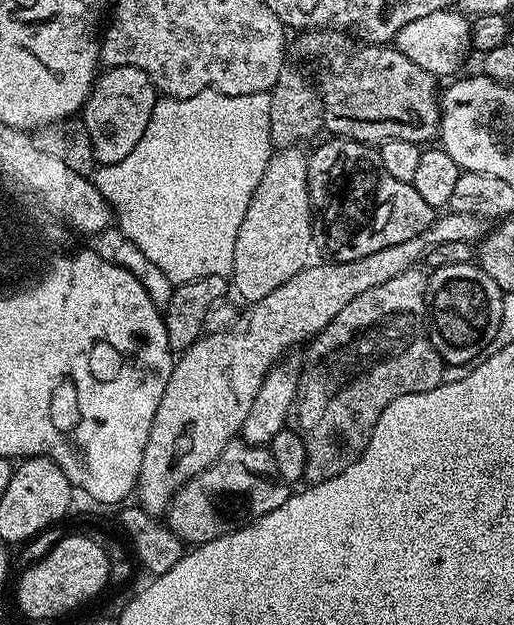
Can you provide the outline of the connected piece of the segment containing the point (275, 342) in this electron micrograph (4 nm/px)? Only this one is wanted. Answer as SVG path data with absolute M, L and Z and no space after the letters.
M449 210L441 215L434 219L433 225L424 234L407 238L407 242L399 242L399 246L387 246L383 250L375 250L375 254L366 254L363 258L354 260L306 266L302 272L295 274L295 278L283 282L279 290L271 290L267 298L259 298L259 302L249 304L246 312L230 328L225 328L222 332L210 331L202 335L187 351L180 353L174 359L171 378L167 378L167 390L163 390L163 398L159 398L159 410L155 410L151 434L147 434L147 446L143 446L143 462L139 466L139 478L135 489L135 500L139 507L148 516L164 517L169 511L173 495L188 480L210 468L219 458L221 451L230 442L238 439L243 421L251 410L251 402L255 402L255 394L259 394L259 386L263 386L263 378L267 378L273 365L284 357L281 355L288 348L301 343L304 345L312 340L333 321L335 314L339 314L343 306L347 306L347 302L359 298L359 294L366 290L383 286L383 282L388 282L389 279L414 267L430 248L439 246L439 242L473 244L480 241L487 231L486 221L475 214Z

